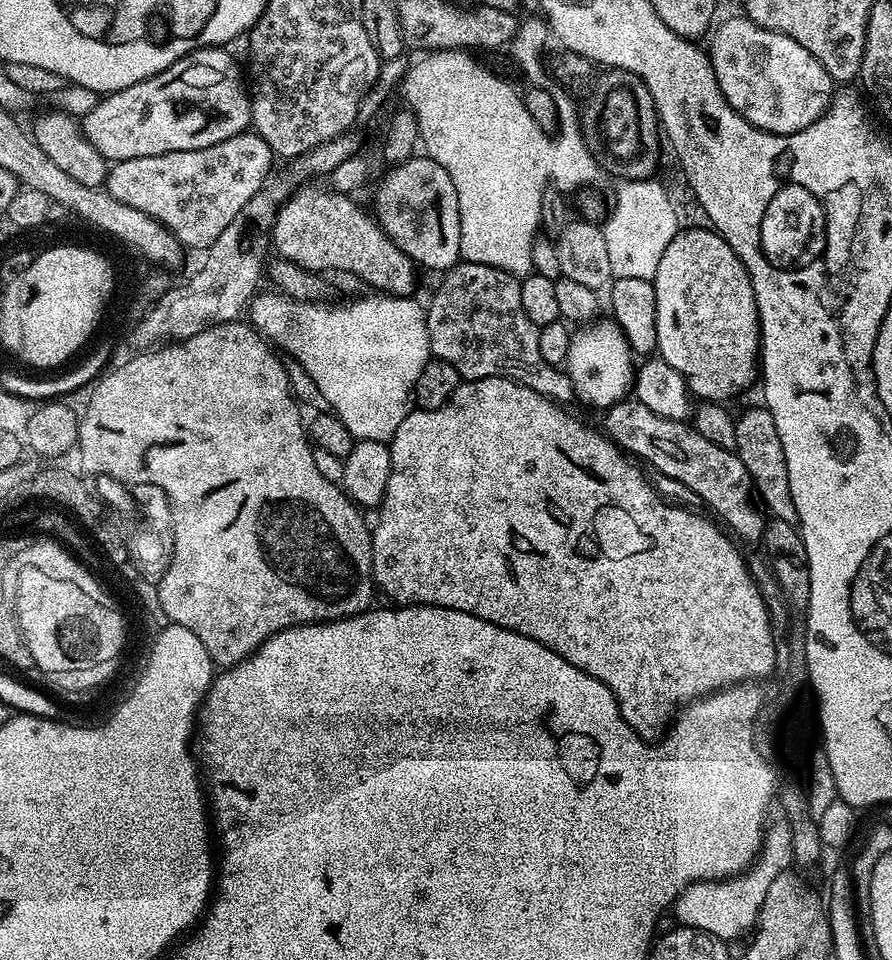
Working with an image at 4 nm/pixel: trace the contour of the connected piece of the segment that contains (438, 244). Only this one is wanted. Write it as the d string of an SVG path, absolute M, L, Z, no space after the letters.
M420 154L415 158L389 167L384 181L376 188L376 212L384 233L402 249L421 269L429 268L435 274L443 274L455 264L461 263L460 255L460 194L450 182L450 174L436 160L429 160L427 155Z

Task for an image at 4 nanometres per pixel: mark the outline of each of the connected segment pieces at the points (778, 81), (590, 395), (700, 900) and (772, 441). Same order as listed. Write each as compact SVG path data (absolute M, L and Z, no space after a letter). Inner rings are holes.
M743 14L722 20L715 25L712 45L706 51L726 102L763 132L788 136L806 130L827 110L834 95L834 82L822 70L822 62L794 38L766 30Z
M599 320L585 323L573 331L566 371L572 379L572 390L577 401L585 400L592 408L607 410L633 391L634 353L615 320Z
M779 822L767 829L762 838L760 855L756 863L746 872L726 880L707 880L698 884L689 884L686 891L677 896L674 905L677 925L702 930L714 934L725 942L733 942L739 936L747 937L755 929L756 919L762 910L762 901L766 899L766 890L778 874L793 867L792 832L787 823ZM772 828L772 829L771 829Z
M763 406L748 408L741 416L735 417L737 458L746 466L752 479L752 486L759 503L766 509L767 515L777 520L795 521L796 511L790 498L790 474L786 470L786 454L782 454L782 438L778 438L778 426L770 418L768 409Z

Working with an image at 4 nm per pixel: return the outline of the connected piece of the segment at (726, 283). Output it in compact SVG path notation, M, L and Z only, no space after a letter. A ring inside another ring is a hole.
M708 226L703 227L681 227L677 231L676 237L670 242L670 246L666 246L666 254L660 256L656 278L652 281L658 298L658 346L656 347L656 352L659 359L664 360L670 366L674 366L674 370L678 370L678 374L684 376L685 382L688 383L688 391L692 393L693 397L699 398L704 402L728 402L731 396L736 396L739 392L746 391L751 386L752 379L755 376L757 379L758 361L760 359L760 315L756 309L754 286L750 282L750 274L746 270L746 266L742 266L738 254L734 254L732 247L715 230Z

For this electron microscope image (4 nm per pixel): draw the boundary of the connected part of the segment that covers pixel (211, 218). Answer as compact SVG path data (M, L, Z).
M249 130L239 132L234 138L226 138L226 142L214 142L214 146L206 146L202 150L174 150L170 154L115 161L108 169L106 190L118 202L134 206L134 210L142 210L142 214L166 226L185 249L207 250L214 238L218 238L218 234L222 234L222 230L234 222L238 210L242 210L242 206L246 206L246 202L250 202L250 198L254 198L254 194L264 187L269 179L272 160L272 147L255 131Z

